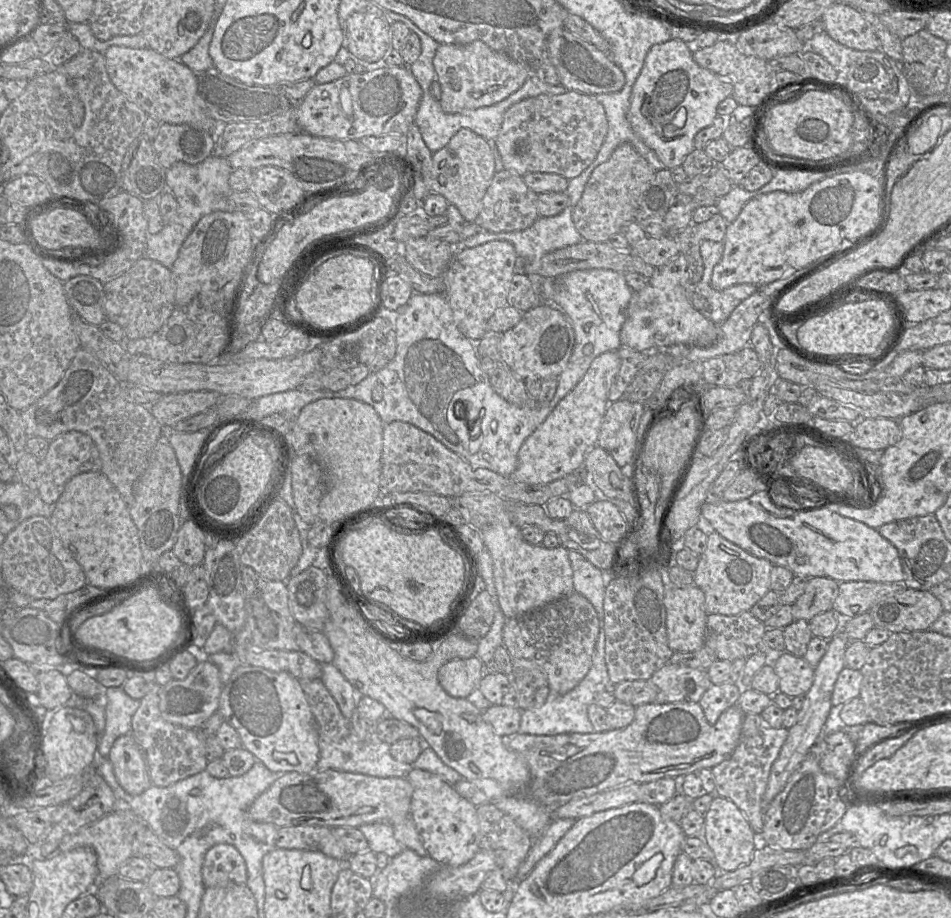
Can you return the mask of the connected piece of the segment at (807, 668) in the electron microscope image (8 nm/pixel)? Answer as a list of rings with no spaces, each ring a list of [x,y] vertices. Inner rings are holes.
[[[784,651],[775,656],[773,668],[779,677],[779,691],[789,696],[805,696],[814,681],[814,669],[803,657]]]

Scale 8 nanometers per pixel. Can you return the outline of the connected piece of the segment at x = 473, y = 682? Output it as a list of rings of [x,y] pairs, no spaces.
[[[476,655],[467,659],[449,660],[439,668],[438,681],[449,695],[467,698],[479,686],[484,665]]]

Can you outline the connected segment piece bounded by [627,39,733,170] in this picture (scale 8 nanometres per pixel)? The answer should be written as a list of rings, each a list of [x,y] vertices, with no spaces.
[[[670,39],[648,51],[632,88],[627,118],[634,132],[656,153],[665,168],[672,170],[681,166],[695,149],[695,135],[712,124],[718,105],[732,91],[728,79],[695,62],[686,42]]]

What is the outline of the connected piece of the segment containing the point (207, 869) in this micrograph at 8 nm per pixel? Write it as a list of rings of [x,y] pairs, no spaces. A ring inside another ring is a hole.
[[[216,844],[204,856],[202,880],[206,888],[231,883],[246,884],[247,868],[245,860],[233,845]]]

